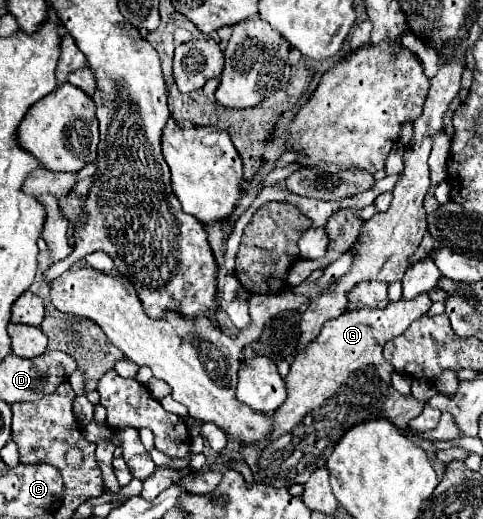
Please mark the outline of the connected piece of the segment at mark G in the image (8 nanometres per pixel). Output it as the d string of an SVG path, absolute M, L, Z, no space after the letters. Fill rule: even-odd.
M420 293L416 299L400 299L384 309L370 309L370 307L354 309L354 311L348 309L340 317L326 321L316 341L312 341L302 353L298 353L290 365L290 373L284 379L288 397L284 405L280 405L280 409L276 409L276 413L272 415L274 429L270 437L248 449L242 447L242 457L254 473L254 481L272 487L290 487L294 483L304 485L314 469L326 465L328 457L332 455L342 435L358 423L372 419L388 419L398 429L406 429L408 421L422 413L424 401L416 401L414 397L404 397L392 387L390 381L392 365L382 357L382 347L386 341L402 335L410 327L410 323L416 321L420 315L424 315L430 307L432 307L430 293ZM288 437L292 445L274 443L276 439L288 439Z

